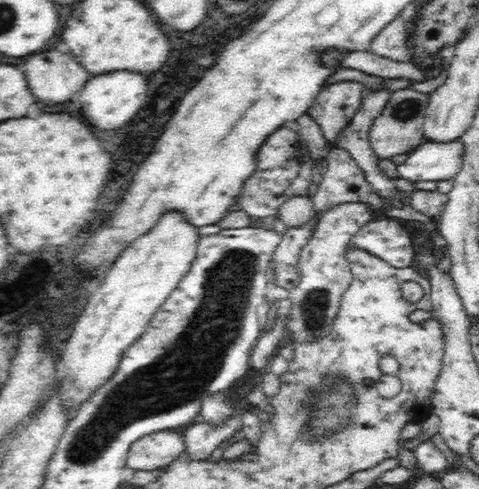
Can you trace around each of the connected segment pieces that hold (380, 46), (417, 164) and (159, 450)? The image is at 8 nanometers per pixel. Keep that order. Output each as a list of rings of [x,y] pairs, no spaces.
[[[397,19],[378,32],[367,50],[376,56],[380,55],[395,61],[414,62],[406,38],[407,21]]]
[[[461,138],[449,143],[425,141],[408,154],[403,164],[397,166],[397,176],[412,183],[426,182],[426,180],[434,180],[434,182],[450,180],[460,172],[462,157],[463,144]]]
[[[155,432],[135,440],[127,454],[126,466],[132,470],[166,468],[185,451],[184,438],[176,432]]]

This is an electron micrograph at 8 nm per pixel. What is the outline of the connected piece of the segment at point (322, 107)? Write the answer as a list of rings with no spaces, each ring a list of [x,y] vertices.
[[[339,81],[325,86],[306,114],[320,125],[324,137],[334,144],[362,102],[364,86],[356,81]]]

